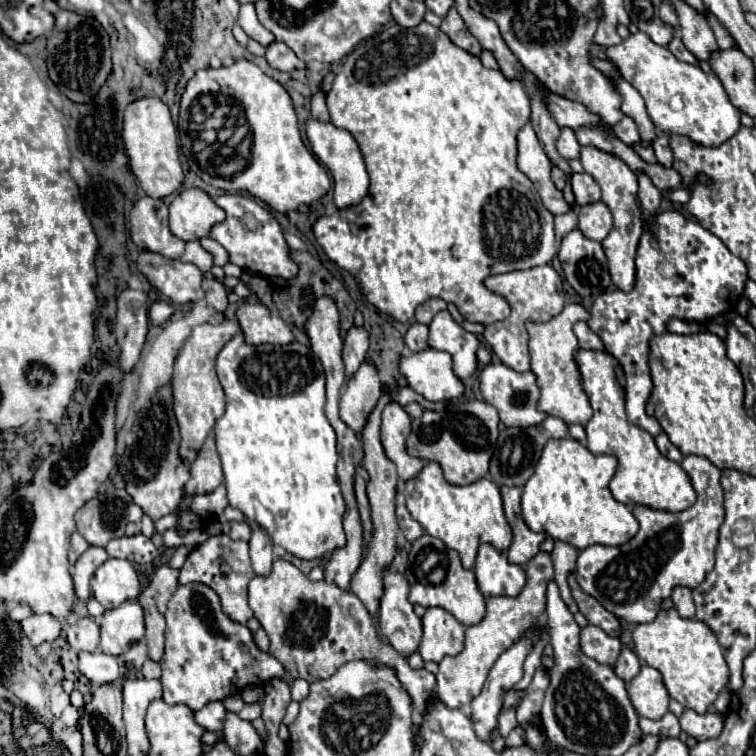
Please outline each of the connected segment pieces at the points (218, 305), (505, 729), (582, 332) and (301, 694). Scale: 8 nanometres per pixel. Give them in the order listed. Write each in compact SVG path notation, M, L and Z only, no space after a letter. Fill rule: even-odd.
M206 275L202 281L202 289L206 293L206 301L216 309L216 311L224 311L228 307L228 297L226 297L226 287L222 285L222 281L218 281L212 275Z
M508 709L508 711L504 711L504 715L498 719L498 733L502 735L502 737L506 737L514 727L516 727L516 715L514 715L516 711L514 709Z
M578 321L574 325L574 333L578 337L578 343L580 343L580 349L594 349L594 351L602 351L604 345L602 345L602 339L588 327L586 321Z
M296 679L292 685L292 699L294 701L302 701L308 695L308 681L306 679Z

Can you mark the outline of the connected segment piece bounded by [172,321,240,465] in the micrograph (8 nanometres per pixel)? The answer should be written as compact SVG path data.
M222 321L218 325L212 323L202 323L198 327L192 329L188 341L184 343L182 351L176 357L174 363L174 375L172 375L172 395L174 395L174 415L180 427L180 459L190 465L204 439L208 437L208 433L212 431L216 419L220 415L224 415L224 391L222 385L216 377L214 365L216 365L216 355L220 353L220 349L240 331L238 321Z

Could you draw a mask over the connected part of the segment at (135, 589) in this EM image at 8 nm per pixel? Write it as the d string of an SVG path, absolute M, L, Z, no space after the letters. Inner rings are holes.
M128 559L104 561L92 577L92 593L106 609L116 609L124 601L138 599L140 579L134 563Z

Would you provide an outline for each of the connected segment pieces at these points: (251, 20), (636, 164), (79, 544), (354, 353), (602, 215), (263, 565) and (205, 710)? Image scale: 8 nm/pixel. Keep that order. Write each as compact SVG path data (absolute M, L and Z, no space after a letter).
M246 3L240 7L240 17L238 17L238 23L240 27L256 41L260 41L262 45L270 45L274 35L258 21L256 17L256 11L254 11L254 5L252 3Z
M578 129L576 137L580 139L580 145L592 145L604 153L612 153L616 157L620 157L634 173L636 171L646 171L648 165L634 153L632 147L628 147L626 143L622 143L616 135L612 135L612 131L606 129Z
M74 533L72 535L72 543L70 543L70 563L74 565L76 563L76 559L84 553L88 549L88 543L86 543L86 539L80 535L80 533Z
M352 325L344 337L344 353L342 353L348 377L352 377L356 373L356 369L360 367L360 363L366 359L368 345L370 345L368 331L364 327Z
M596 201L578 209L578 229L594 241L602 241L614 227L612 213L606 203Z
M262 527L252 529L252 537L250 537L250 559L252 559L252 567L258 575L268 575L268 571L272 569L272 541L268 537L268 533Z
M220 701L206 703L200 711L196 711L196 723L206 731L220 733L224 729L224 719L226 719L226 709Z

